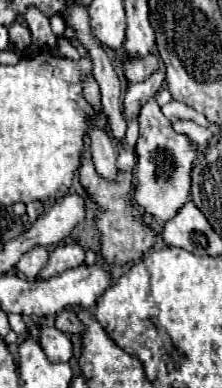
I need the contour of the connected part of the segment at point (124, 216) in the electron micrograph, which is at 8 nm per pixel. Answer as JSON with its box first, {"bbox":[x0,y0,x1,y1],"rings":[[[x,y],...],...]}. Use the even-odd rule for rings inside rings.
{"bbox":[79,160,155,264],"rings":[[[83,160],[81,168],[79,168],[79,176],[81,176],[81,184],[85,186],[85,190],[103,208],[103,214],[97,218],[97,226],[99,226],[101,238],[103,238],[101,254],[107,260],[117,262],[117,264],[139,260],[155,244],[155,232],[149,230],[149,226],[145,226],[139,220],[139,212],[133,206],[129,206],[129,202],[127,202],[127,194],[133,186],[133,182],[131,182],[133,176],[129,172],[119,172],[117,182],[107,182],[97,174],[91,160]]]}

